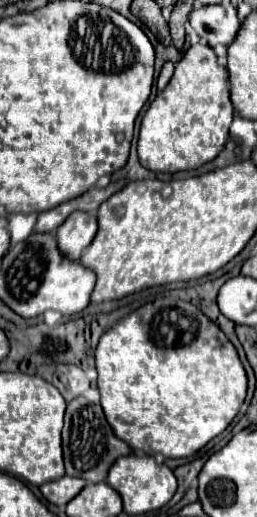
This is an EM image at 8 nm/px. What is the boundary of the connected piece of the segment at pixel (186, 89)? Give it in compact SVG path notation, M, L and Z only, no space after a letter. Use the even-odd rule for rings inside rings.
M192 45L178 61L170 85L150 103L142 117L138 137L140 163L150 171L176 173L212 161L228 139L232 115L234 109L230 103L226 69L218 65L208 45Z

